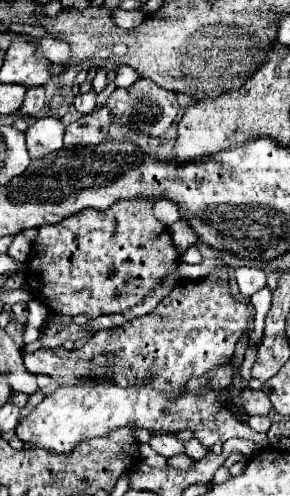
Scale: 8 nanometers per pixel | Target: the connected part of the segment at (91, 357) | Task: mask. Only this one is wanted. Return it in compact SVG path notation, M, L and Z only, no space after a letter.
M215 267L207 277L195 279L195 281L183 281L179 283L159 305L153 313L135 317L133 321L123 323L121 327L113 329L101 329L97 331L81 349L35 349L31 353L25 353L25 367L29 373L43 373L55 377L61 385L65 383L77 383L81 377L115 377L113 381L119 381L119 385L141 385L145 377L153 377L153 385L157 389L169 393L169 397L175 397L175 393L187 383L189 377L201 377L205 371L211 371L213 367L225 363L233 351L235 343L243 335L243 331L249 325L249 319L255 315L255 309L251 303L237 301L229 293L229 267Z

